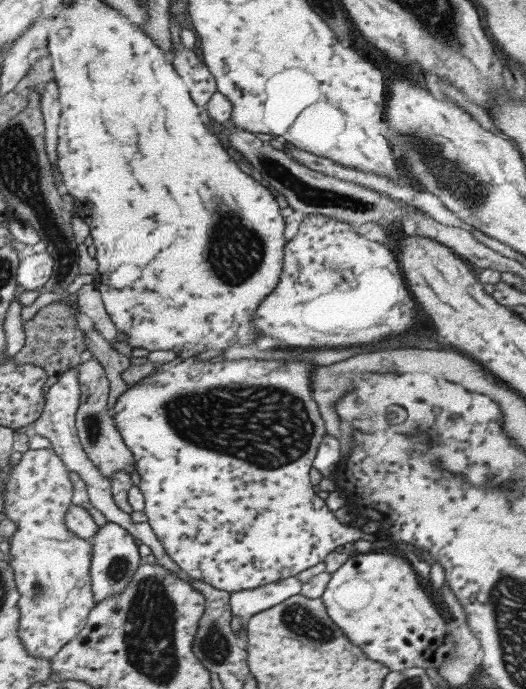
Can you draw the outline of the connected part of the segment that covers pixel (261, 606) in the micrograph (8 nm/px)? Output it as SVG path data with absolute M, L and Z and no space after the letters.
M290 576L257 588L230 592L230 614L237 616L241 624L243 622L246 624L253 614L267 610L286 598L300 593L301 585L297 577Z

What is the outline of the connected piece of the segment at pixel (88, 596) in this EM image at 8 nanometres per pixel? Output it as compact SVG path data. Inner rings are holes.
M27 449L11 474L3 492L5 518L16 524L15 532L8 538L9 555L5 562L13 569L13 581L18 592L17 609L19 612L18 638L30 656L51 660L56 653L72 640L85 625L88 613L94 608L95 598L91 592L89 565L91 541L75 536L65 526L64 516L72 504L72 484L68 470L52 449Z

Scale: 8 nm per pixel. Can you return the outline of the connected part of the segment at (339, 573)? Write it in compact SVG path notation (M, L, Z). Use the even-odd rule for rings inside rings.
M354 553L333 573L321 593L327 617L342 634L357 646L366 657L381 663L391 672L409 668L437 669L452 651L452 639L445 618L437 612L423 589L423 581L417 580L413 568L402 557L386 553Z

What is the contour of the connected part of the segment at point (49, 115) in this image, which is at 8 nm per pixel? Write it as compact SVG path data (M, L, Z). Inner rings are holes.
M50 81L44 84L43 91L41 91L40 96L40 109L41 118L44 122L44 146L46 151L46 156L48 157L50 163L50 169L52 170L52 164L56 163L56 143L57 143L57 128L59 124L59 102L58 102L58 88L55 81Z

